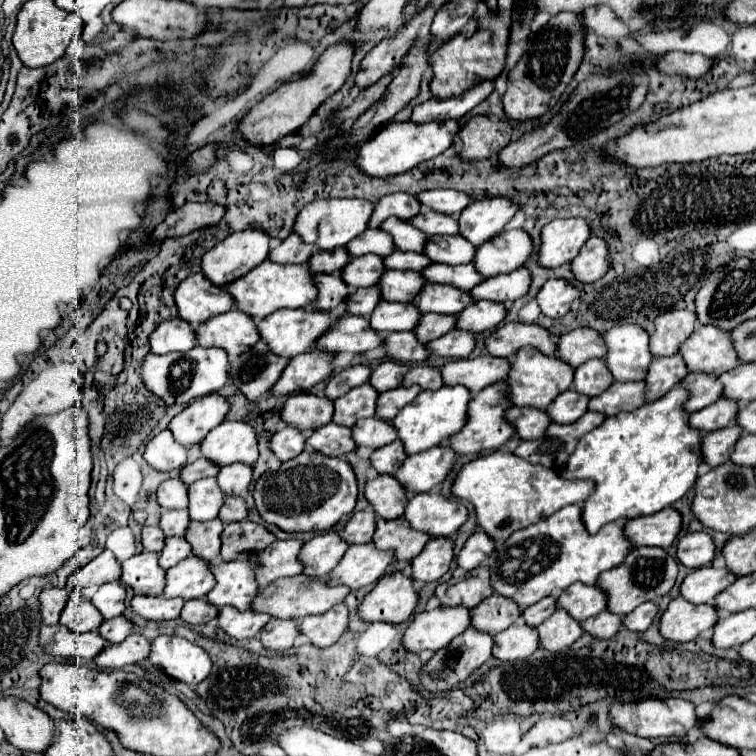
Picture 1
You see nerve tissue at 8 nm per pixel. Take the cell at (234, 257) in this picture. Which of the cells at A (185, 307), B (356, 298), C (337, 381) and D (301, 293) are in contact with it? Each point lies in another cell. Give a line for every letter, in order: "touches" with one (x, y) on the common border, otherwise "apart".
A: touches (211, 281)
B: apart
C: apart
D: touches (246, 273)

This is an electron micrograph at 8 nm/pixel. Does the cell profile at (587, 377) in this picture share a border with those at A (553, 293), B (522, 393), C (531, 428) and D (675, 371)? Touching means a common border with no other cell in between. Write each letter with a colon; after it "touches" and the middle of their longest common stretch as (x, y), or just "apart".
A: apart
B: touches (572, 378)
C: apart
D: apart

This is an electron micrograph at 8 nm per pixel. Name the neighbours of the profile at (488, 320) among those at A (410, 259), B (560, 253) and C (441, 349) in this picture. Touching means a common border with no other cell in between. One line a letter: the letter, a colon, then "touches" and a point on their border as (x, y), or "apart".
A: apart
B: apart
C: touches (465, 330)

